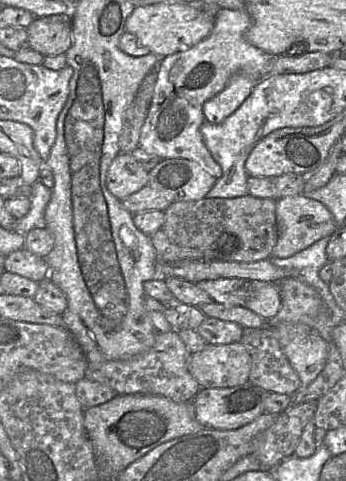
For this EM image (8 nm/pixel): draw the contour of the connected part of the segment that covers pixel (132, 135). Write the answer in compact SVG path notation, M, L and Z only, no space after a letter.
M158 58L156 66L145 76L145 78L141 82L133 102L125 111L122 132L119 138L120 153L131 153L135 148L139 146L141 129L147 118L148 110L154 93L154 86L157 81L159 62L160 58Z

